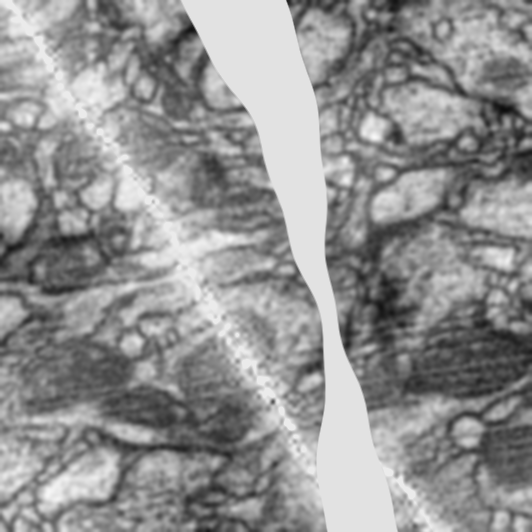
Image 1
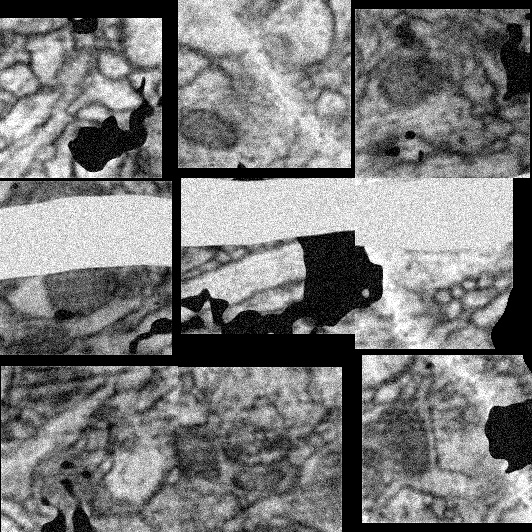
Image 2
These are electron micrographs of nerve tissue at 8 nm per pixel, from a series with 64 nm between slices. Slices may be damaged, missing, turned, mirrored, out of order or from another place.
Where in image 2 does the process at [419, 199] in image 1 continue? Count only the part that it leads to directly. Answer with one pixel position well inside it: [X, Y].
[266, 269]

